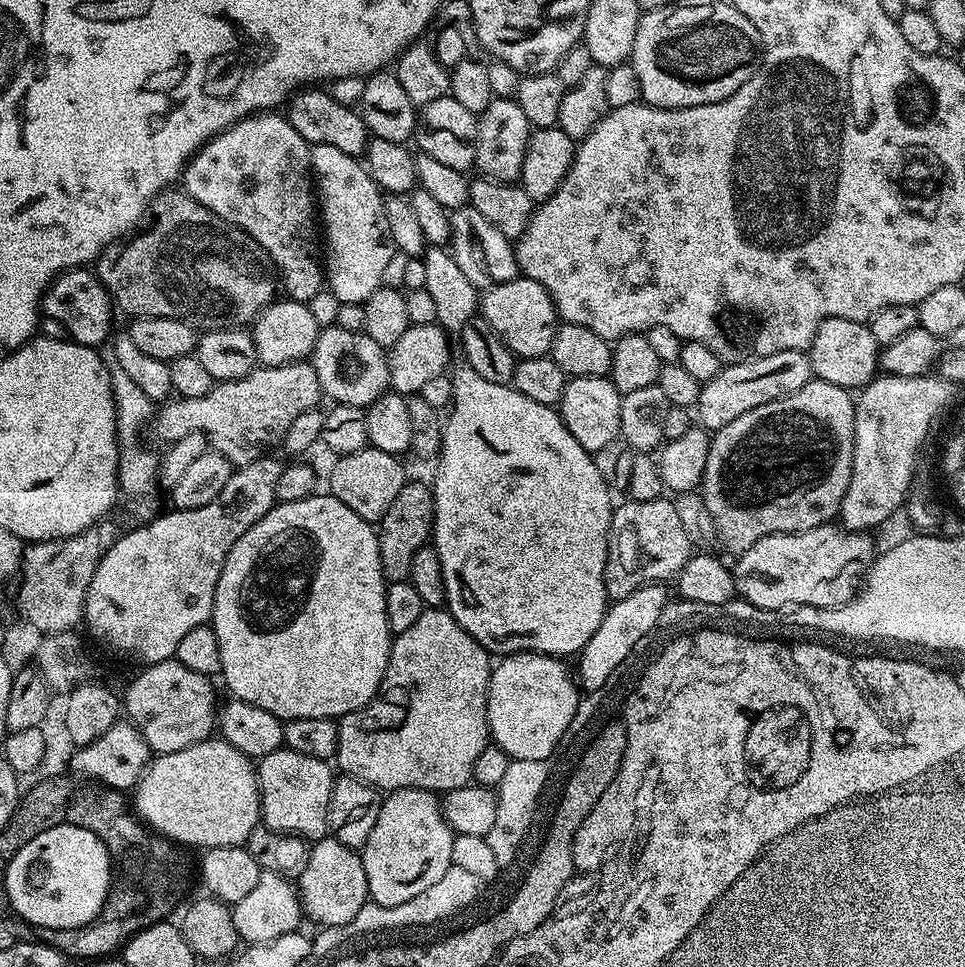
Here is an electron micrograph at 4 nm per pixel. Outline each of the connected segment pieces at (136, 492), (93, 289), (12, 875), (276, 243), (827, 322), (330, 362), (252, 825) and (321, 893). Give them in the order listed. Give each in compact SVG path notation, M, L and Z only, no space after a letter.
M106 346L101 349L101 356L103 364L108 370L108 377L110 378L110 390L112 397L116 403L116 449L120 452L118 454L118 466L116 467L116 479L118 481L118 488L121 493L132 492L132 501L129 502L128 508L137 516L137 521L147 522L157 515L158 508L156 508L156 492L158 493L158 456L157 453L152 453L150 449L144 448L144 444L140 441L140 431L144 427L149 427L150 421L154 416L154 402L150 398L146 398L146 394L142 394L140 389L134 381L122 371L122 366L119 365L118 356L115 347Z
M88 266L69 268L67 272L61 272L43 294L42 312L68 331L65 332L67 339L75 340L77 344L85 344L88 348L99 349L105 343L103 340L108 335L113 335L112 298L96 279L93 269Z
M67 822L54 825L52 829L44 830L36 838L31 838L30 842L26 842L20 850L10 857L7 864L8 869L4 872L4 892L8 895L8 900L12 903L13 910L17 912L15 915L36 930L39 928L74 929L82 926L84 923L90 922L102 910L103 903L106 902L106 898L108 897L108 887L112 884L112 859L108 857L106 846L97 836L90 834L90 830L82 830L78 826Z
M272 110L248 116L231 124L218 133L213 140L206 141L184 166L182 188L206 210L218 214L227 224L241 228L251 240L256 240L271 258L279 283L286 291L287 299L307 304L314 294L325 287L326 272L322 260L316 257L318 240L318 204L314 199L314 181L310 175L312 163L308 157L310 145L294 130L291 120Z
M826 318L818 326L810 349L812 374L834 386L859 390L869 384L878 372L878 345L867 323L846 318Z
M325 328L316 337L310 363L318 374L321 393L329 401L367 409L383 392L389 391L386 350L361 330Z
M209 738L177 753L157 755L144 769L134 789L134 808L153 832L180 844L197 844L200 850L247 845L248 835L261 823L260 787L253 761L222 738Z
M331 838L315 841L308 850L306 870L298 877L298 895L303 915L307 919L309 916L316 926L328 928L350 923L370 900L361 853Z

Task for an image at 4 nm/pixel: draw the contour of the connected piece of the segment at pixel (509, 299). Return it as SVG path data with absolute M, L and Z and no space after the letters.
M520 274L510 282L493 284L479 297L478 312L517 358L538 358L551 353L552 334L558 324L556 307L548 291L530 277Z

